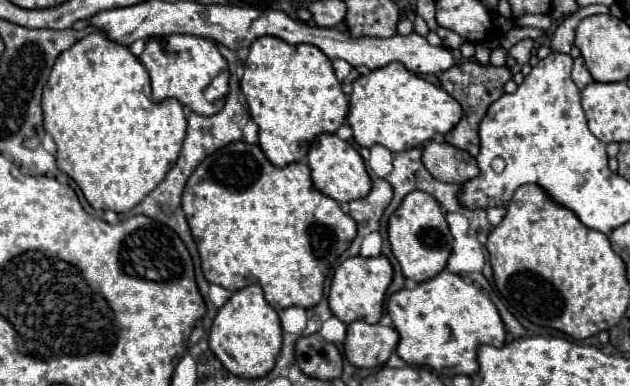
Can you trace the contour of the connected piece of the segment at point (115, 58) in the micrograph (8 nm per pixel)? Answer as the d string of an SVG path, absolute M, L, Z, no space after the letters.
M94 32L94 34L84 36L82 40L78 40L74 46L70 46L68 50L64 50L56 58L56 64L54 64L54 68L50 72L50 78L48 78L46 86L44 86L42 112L44 112L44 130L54 138L54 142L58 146L58 152L56 152L58 168L62 172L66 172L80 186L82 194L86 196L88 204L94 210L114 210L114 212L128 212L128 210L132 210L148 192L152 192L162 182L166 172L174 166L174 162L178 158L178 152L182 148L182 140L186 136L186 118L184 118L184 112L182 112L182 104L176 98L168 98L168 100L162 100L162 102L152 102L150 76L148 76L146 68L142 66L142 62L126 46L110 40L104 32Z

